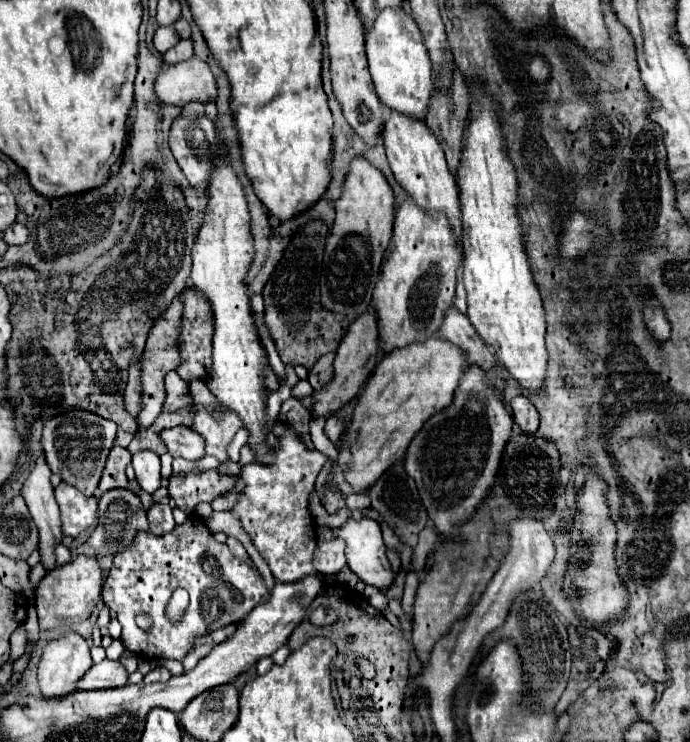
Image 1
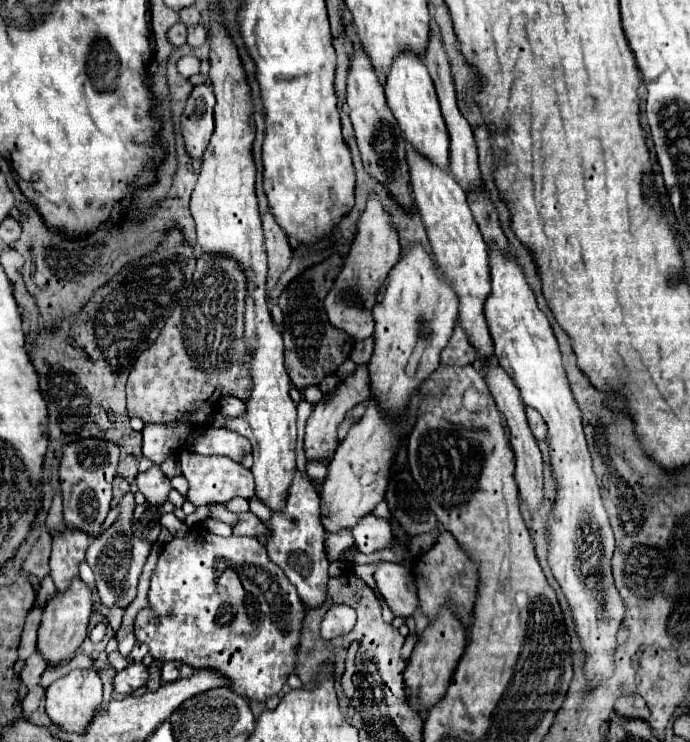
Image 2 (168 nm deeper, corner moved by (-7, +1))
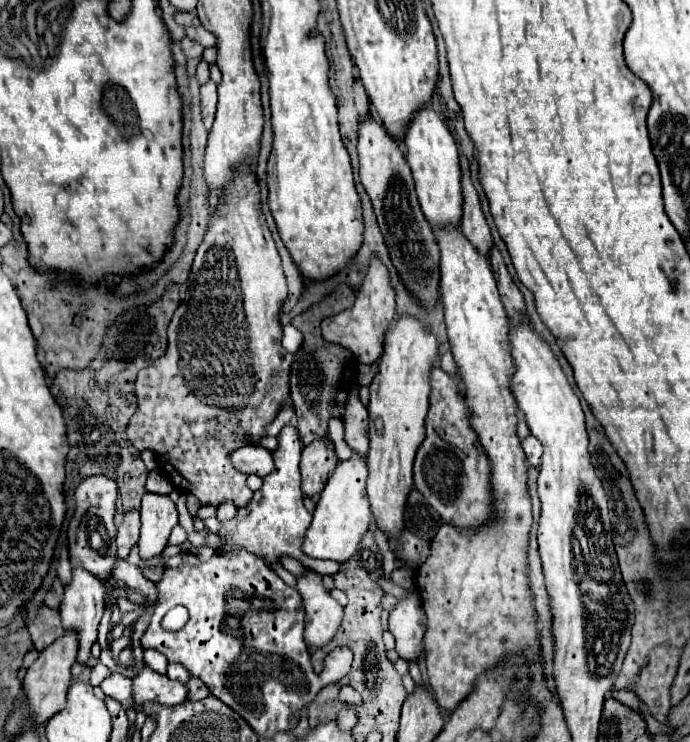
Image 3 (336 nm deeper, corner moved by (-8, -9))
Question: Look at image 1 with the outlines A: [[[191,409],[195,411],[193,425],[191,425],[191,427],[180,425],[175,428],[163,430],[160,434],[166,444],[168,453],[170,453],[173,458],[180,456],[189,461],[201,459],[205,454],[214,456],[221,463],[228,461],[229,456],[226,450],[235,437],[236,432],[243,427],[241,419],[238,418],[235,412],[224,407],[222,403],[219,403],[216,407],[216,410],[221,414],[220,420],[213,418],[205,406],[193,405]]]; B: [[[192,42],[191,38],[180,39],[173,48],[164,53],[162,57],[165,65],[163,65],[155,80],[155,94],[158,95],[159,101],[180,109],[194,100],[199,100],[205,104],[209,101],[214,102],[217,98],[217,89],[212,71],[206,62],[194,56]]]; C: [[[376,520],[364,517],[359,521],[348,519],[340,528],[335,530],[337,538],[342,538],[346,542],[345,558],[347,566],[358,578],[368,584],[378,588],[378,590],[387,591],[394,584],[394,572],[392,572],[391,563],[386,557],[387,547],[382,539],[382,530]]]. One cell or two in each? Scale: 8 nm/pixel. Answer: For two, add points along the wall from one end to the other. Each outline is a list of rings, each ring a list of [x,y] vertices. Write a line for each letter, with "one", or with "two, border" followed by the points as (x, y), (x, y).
A: two, border (190, 427), (203, 438), (205, 453)
B: two, border (194, 56), (179, 61), (165, 65)
C: one

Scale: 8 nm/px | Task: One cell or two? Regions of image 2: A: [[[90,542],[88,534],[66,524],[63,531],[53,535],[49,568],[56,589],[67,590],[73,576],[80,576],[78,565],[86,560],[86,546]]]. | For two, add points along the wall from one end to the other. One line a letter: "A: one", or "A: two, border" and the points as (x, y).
A: one

